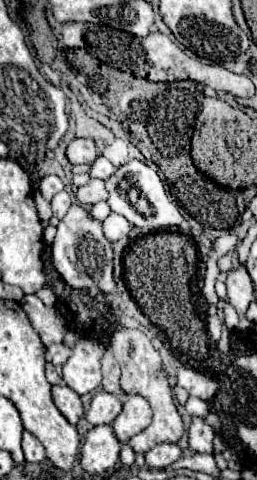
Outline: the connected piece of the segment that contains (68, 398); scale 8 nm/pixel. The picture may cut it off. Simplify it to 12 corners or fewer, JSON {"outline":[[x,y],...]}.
{"outline":[[53,385],[55,407],[71,425],[83,415],[81,397],[67,385]]}

